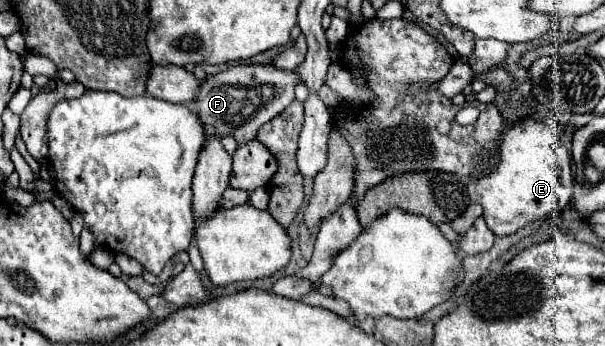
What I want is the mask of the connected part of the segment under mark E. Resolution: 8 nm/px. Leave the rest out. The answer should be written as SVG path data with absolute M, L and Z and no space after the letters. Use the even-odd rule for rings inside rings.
M521 118L503 136L503 160L489 178L467 184L469 200L483 206L487 228L495 236L509 236L527 222L539 220L553 210L563 210L573 196L571 158L559 142L555 128L533 118Z

